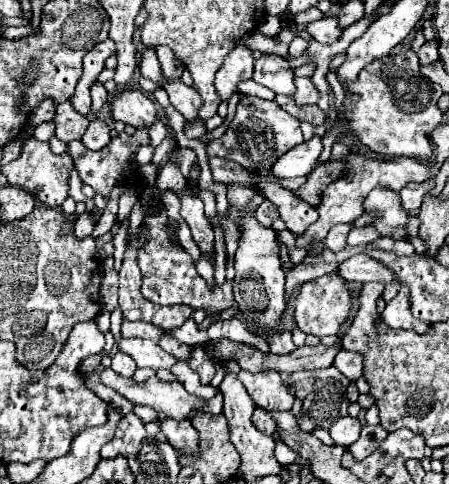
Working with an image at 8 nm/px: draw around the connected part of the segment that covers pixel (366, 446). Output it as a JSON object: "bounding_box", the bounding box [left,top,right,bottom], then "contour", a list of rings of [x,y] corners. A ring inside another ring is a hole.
{"bounding_box":[349,425,387,461],"contour":[[[365,425],[361,429],[361,437],[349,447],[349,453],[353,453],[353,459],[363,461],[385,441],[385,437],[387,437],[387,431],[381,425],[377,425],[377,427]]]}

